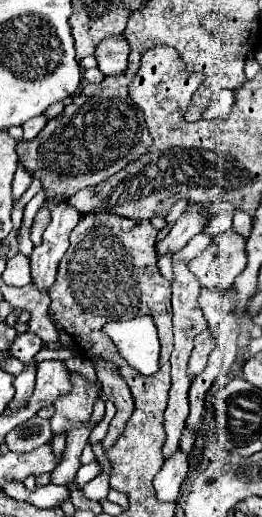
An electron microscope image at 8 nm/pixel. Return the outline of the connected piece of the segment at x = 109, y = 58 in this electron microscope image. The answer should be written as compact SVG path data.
M118 35L114 39L104 39L94 51L94 55L98 59L98 69L106 77L126 73L128 53L130 53L130 49L128 49L128 43L122 35Z

